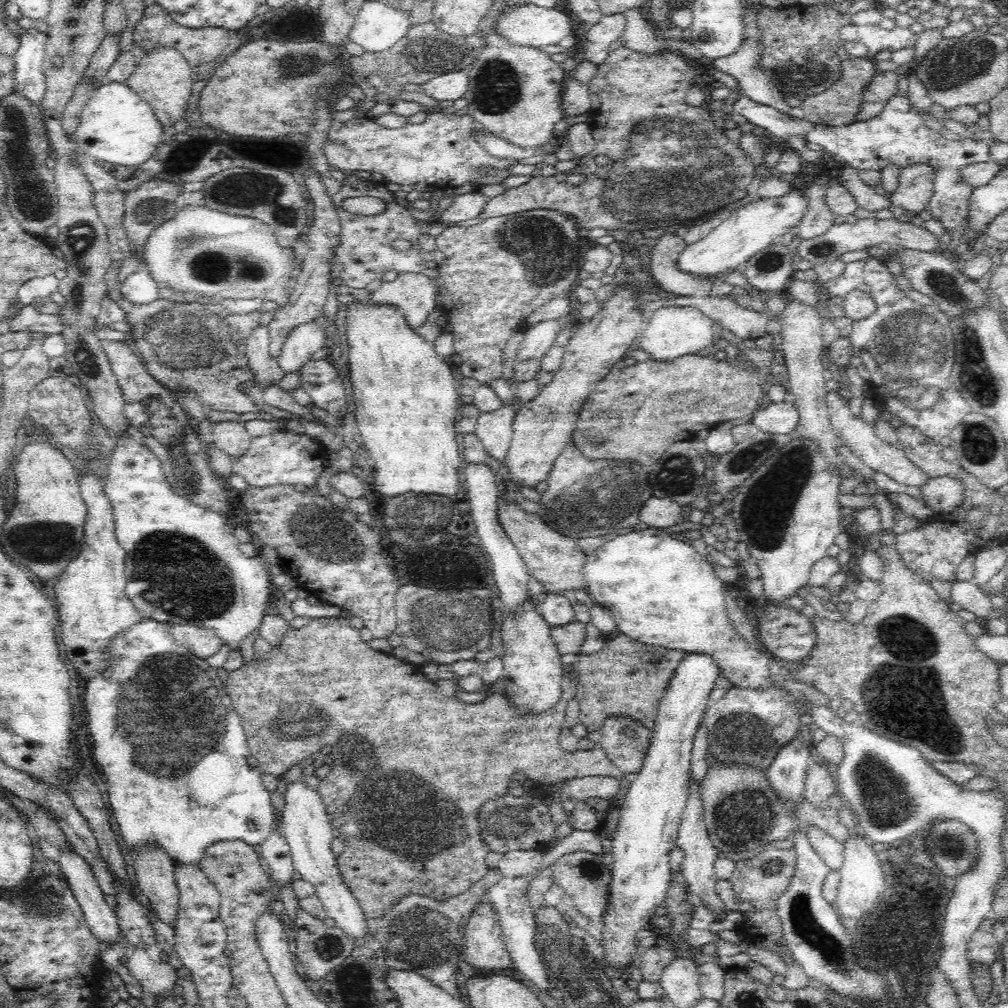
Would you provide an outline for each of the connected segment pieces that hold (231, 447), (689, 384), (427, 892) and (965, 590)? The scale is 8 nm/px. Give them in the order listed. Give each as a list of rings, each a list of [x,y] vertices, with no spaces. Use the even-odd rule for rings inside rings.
[[[239,418],[213,423],[211,435],[213,443],[232,458],[242,454],[248,448],[251,439],[245,429],[245,422]]]
[[[685,355],[670,361],[649,359],[624,369],[614,366],[586,400],[571,444],[592,459],[632,459],[648,468],[658,462],[672,444],[692,439],[700,430],[710,431],[724,420],[754,416],[764,396],[759,382],[758,375],[740,370],[736,359],[716,362],[710,357]]]
[[[338,616],[311,619],[300,630],[290,628],[289,632],[284,635],[282,646],[270,648],[269,660],[258,661],[254,659],[248,667],[243,665],[242,668],[238,668],[236,672],[228,675],[229,677],[224,683],[227,695],[233,702],[234,713],[241,718],[251,755],[255,758],[258,770],[263,776],[273,776],[280,779],[280,776],[286,774],[288,770],[292,770],[294,766],[300,765],[301,762],[305,764],[305,762],[311,761],[324,746],[332,746],[333,765],[330,766],[330,772],[327,776],[320,781],[316,791],[322,799],[333,828],[341,832],[341,838],[345,840],[345,851],[337,856],[338,869],[342,871],[346,884],[352,889],[366,916],[372,922],[386,916],[386,912],[390,912],[390,908],[394,908],[402,898],[422,896],[433,898],[436,902],[446,902],[446,900],[452,900],[465,894],[464,892],[468,892],[481,878],[484,878],[489,869],[486,858],[492,850],[480,833],[481,825],[478,814],[482,806],[490,800],[500,800],[503,796],[509,795],[508,784],[513,781],[512,778],[516,774],[526,776],[529,785],[540,784],[540,786],[552,787],[558,782],[571,778],[611,776],[619,779],[624,775],[614,768],[604,749],[598,745],[588,752],[580,750],[568,753],[559,743],[558,738],[560,738],[560,732],[564,727],[566,706],[575,699],[576,694],[577,678],[572,665],[565,669],[560,701],[557,706],[550,708],[550,710],[522,713],[509,702],[501,689],[486,696],[481,703],[464,704],[454,697],[442,695],[436,689],[435,683],[426,677],[420,667],[370,647],[368,641],[364,641],[360,637],[359,630],[352,628],[350,619]]]
[[[972,579],[965,582],[955,581],[950,588],[948,603],[954,603],[961,606],[963,610],[969,610],[976,615],[976,618],[992,619],[1003,614],[1002,610],[994,610],[989,596],[978,589]]]

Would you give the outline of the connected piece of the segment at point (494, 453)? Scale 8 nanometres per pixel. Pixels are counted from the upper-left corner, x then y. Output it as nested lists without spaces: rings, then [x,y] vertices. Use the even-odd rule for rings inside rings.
[[[516,396],[516,402],[514,402],[512,406],[509,406],[508,404],[503,404],[502,408],[498,408],[498,410],[494,412],[482,413],[482,416],[478,418],[478,422],[475,426],[475,433],[476,436],[478,436],[478,438],[480,439],[480,441],[482,441],[482,445],[484,445],[484,448],[486,449],[486,452],[489,454],[490,457],[494,457],[500,460],[506,458],[511,446],[511,440],[513,436],[512,424],[516,416],[516,410],[518,410],[518,405],[519,400],[517,400]]]

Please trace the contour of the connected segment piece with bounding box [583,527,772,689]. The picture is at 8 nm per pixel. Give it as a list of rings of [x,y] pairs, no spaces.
[[[639,527],[638,529],[634,529],[628,534],[618,535],[613,539],[610,538],[602,545],[602,547],[600,547],[595,552],[587,556],[587,562],[583,569],[583,578],[587,585],[586,593],[592,597],[595,605],[606,607],[611,610],[613,618],[616,620],[619,633],[628,636],[630,639],[647,644],[648,646],[662,647],[670,650],[679,650],[684,653],[706,653],[708,655],[712,655],[714,656],[714,659],[718,660],[718,663],[722,665],[722,676],[728,678],[728,680],[730,680],[733,683],[734,687],[738,689],[769,688],[768,683],[766,683],[766,680],[768,680],[768,677],[770,676],[770,674],[768,673],[768,664],[772,659],[772,657],[765,651],[763,653],[760,653],[759,651],[756,651],[748,647],[748,643],[746,643],[745,640],[741,638],[740,635],[736,632],[736,630],[734,630],[734,628],[732,627],[732,622],[727,616],[727,604],[724,596],[724,592],[726,590],[726,584],[715,576],[715,572],[713,571],[713,568],[708,564],[708,562],[706,562],[705,558],[703,558],[700,554],[698,554],[698,552],[696,552],[696,550],[692,547],[692,545],[690,545],[688,541],[683,540],[683,538],[669,535],[665,530],[658,530],[656,528],[647,528],[647,527]]]

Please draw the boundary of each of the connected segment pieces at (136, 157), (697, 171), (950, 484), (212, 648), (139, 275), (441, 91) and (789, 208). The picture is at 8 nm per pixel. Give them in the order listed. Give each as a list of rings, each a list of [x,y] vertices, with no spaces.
[[[112,82],[93,91],[82,110],[74,140],[80,153],[91,160],[110,162],[120,166],[138,166],[152,158],[158,146],[166,141],[158,118],[150,106],[142,101],[126,84]]]
[[[627,46],[612,48],[587,83],[589,92],[598,96],[601,108],[592,114],[589,125],[596,147],[573,171],[584,176],[584,180],[580,184],[572,184],[567,173],[531,177],[519,187],[505,189],[501,194],[488,198],[480,212],[480,220],[544,208],[572,217],[583,232],[604,228],[619,235],[631,230],[674,230],[684,224],[702,225],[723,211],[724,206],[744,198],[746,188],[756,174],[754,166],[722,130],[716,128],[707,107],[686,103],[688,90],[693,88],[700,71],[684,59],[684,53],[667,48],[658,56],[648,57],[632,52]]]
[[[942,476],[942,478],[926,479],[926,482],[919,486],[919,490],[922,494],[921,501],[933,510],[935,516],[952,512],[959,504],[962,504],[963,494],[957,478]]]
[[[188,624],[169,625],[170,636],[198,658],[205,659],[216,654],[223,645],[219,636],[208,627]]]
[[[144,262],[138,266],[138,272],[129,276],[125,283],[120,284],[121,293],[134,304],[152,304],[160,300],[161,287],[162,285],[150,275]]]
[[[464,70],[440,76],[422,86],[426,89],[426,94],[436,101],[452,101],[455,103],[457,100],[465,99],[465,95],[470,89],[470,78],[469,70]]]
[[[794,188],[779,197],[759,199],[733,211],[733,216],[722,222],[707,237],[690,244],[678,258],[678,267],[691,275],[716,276],[726,271],[742,268],[761,250],[776,242],[776,238],[786,236],[801,226],[809,210],[808,197],[800,189]]]

